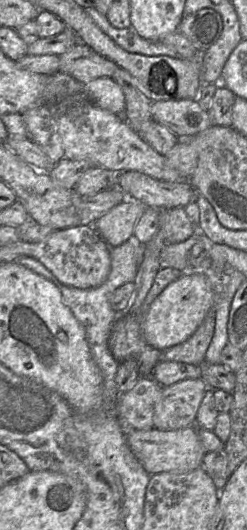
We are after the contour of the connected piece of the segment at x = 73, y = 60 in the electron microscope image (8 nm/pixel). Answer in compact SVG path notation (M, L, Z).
M82 42L59 55L59 71L69 74L82 83L99 77L112 77L117 67L113 61Z

